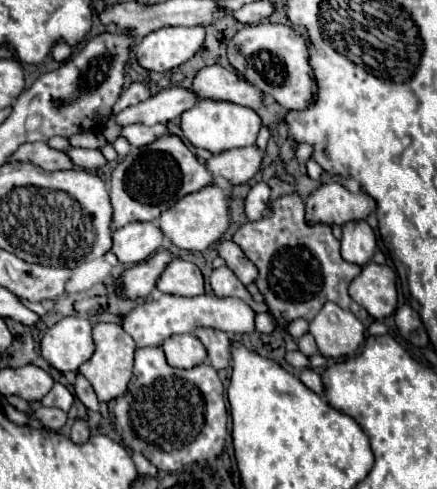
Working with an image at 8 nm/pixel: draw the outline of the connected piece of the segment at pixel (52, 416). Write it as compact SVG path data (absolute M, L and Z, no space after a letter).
M41 407L35 411L35 417L51 431L61 431L61 427L67 423L67 413L57 407Z

